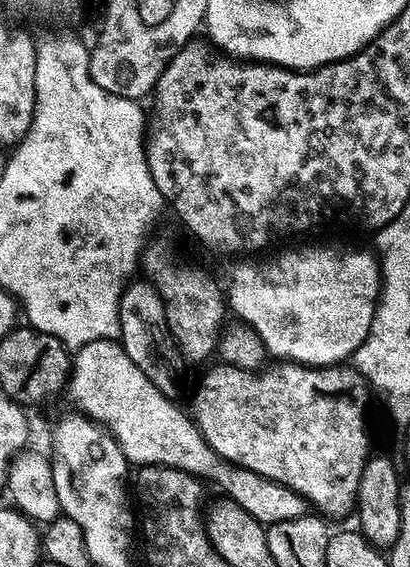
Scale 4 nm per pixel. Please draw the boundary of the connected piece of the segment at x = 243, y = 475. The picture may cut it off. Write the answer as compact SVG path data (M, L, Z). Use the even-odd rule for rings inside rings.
M103 338L102 341L91 342L75 351L70 375L70 394L71 390L72 398L76 401L75 409L87 414L90 418L95 418L102 426L111 430L129 463L137 467L169 466L187 474L193 474L209 483L217 482L228 493L226 495L231 501L237 502L246 512L250 512L250 516L254 516L254 520L258 520L265 528L286 520L298 520L309 513L308 499L296 492L294 488L270 480L253 470L236 466L232 462L227 462L222 456L218 456L218 452L214 452L214 448L210 448L210 444L202 436L202 432L190 417L189 411L185 407L183 410L182 407L175 406L168 399L171 397L155 386L146 376L146 372L142 372L142 368L138 368L138 364L130 360L130 356L126 356L119 341Z

